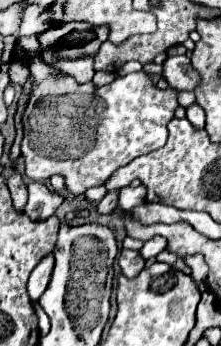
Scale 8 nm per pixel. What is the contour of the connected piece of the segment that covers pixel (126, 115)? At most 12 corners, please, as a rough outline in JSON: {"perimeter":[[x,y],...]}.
{"perimeter":[[43,64],[21,142],[25,172],[69,192],[105,184],[167,142],[177,90],[143,70],[101,88]]}

